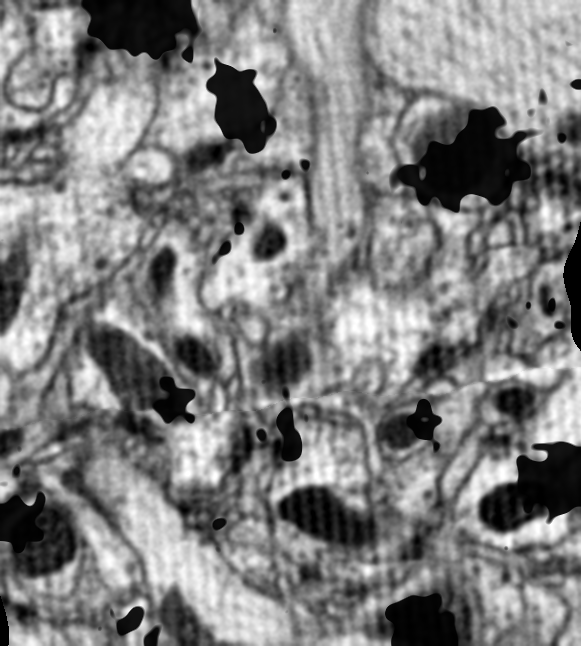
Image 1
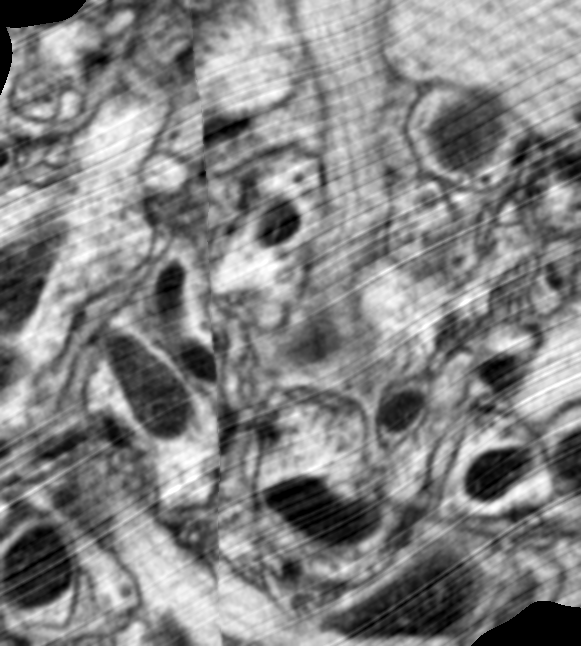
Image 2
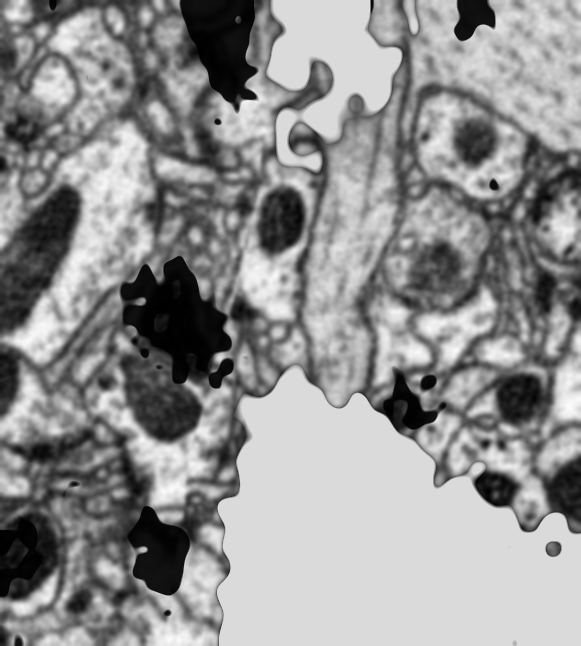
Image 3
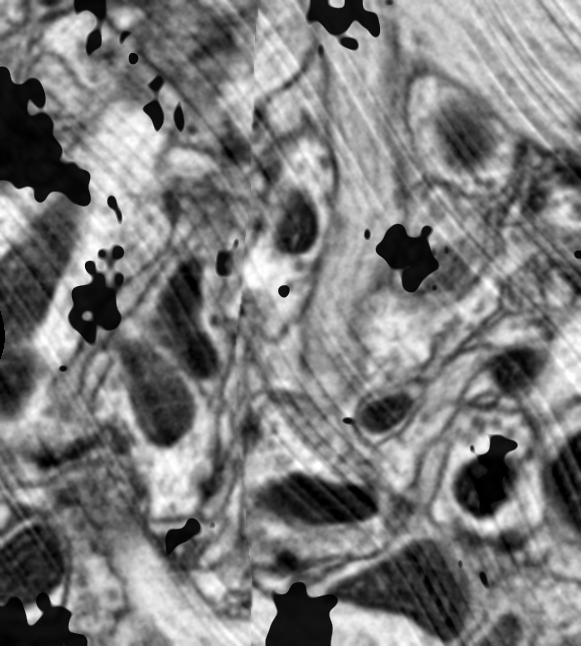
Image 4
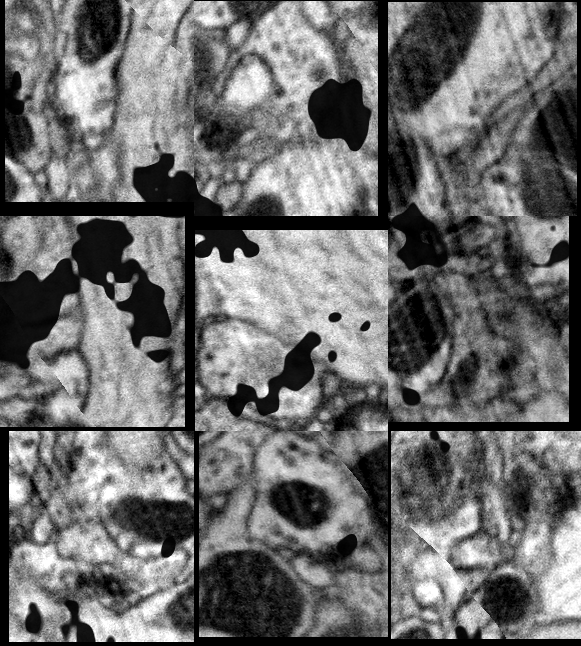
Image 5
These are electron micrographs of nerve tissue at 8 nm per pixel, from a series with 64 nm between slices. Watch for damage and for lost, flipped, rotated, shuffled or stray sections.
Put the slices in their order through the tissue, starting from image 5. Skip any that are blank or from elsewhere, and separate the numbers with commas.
5, 3, 4, 2, 1

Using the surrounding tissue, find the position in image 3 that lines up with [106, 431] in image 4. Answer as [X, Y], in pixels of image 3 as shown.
[98, 426]

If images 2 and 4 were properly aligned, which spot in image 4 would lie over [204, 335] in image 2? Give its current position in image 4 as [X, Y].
[213, 330]

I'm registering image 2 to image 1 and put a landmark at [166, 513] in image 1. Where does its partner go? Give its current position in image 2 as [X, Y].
[158, 533]

